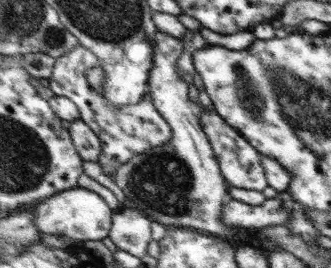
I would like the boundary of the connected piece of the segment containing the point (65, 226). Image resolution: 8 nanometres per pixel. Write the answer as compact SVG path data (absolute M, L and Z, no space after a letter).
M77 187L58 193L56 196L42 200L34 211L37 226L44 234L67 236L77 242L102 241L110 237L117 210L96 191L87 187Z

